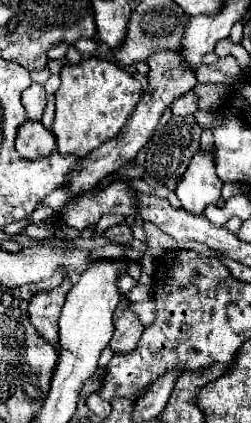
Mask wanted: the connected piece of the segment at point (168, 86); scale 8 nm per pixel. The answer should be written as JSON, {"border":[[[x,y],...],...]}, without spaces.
{"border":[[[178,52],[154,54],[148,58],[148,66],[150,66],[148,90],[144,92],[142,100],[134,108],[130,120],[126,122],[126,128],[122,128],[122,132],[114,140],[102,144],[102,148],[96,148],[90,154],[90,160],[86,160],[86,164],[82,164],[82,168],[78,168],[78,172],[74,172],[74,184],[68,184],[68,188],[72,192],[84,192],[84,190],[94,188],[102,178],[106,178],[108,174],[118,170],[122,164],[136,158],[136,154],[142,150],[142,146],[150,140],[164,108],[170,106],[178,96],[186,94],[188,90],[192,90],[196,86],[196,76],[194,76],[192,68],[182,60],[182,56],[178,56]]]}

